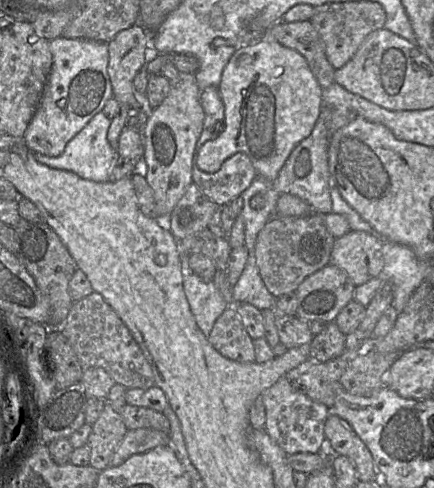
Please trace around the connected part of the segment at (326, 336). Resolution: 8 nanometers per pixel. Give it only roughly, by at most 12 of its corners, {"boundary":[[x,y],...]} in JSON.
{"boundary":[[332,321],[310,343],[310,358],[326,362],[345,350]]}

